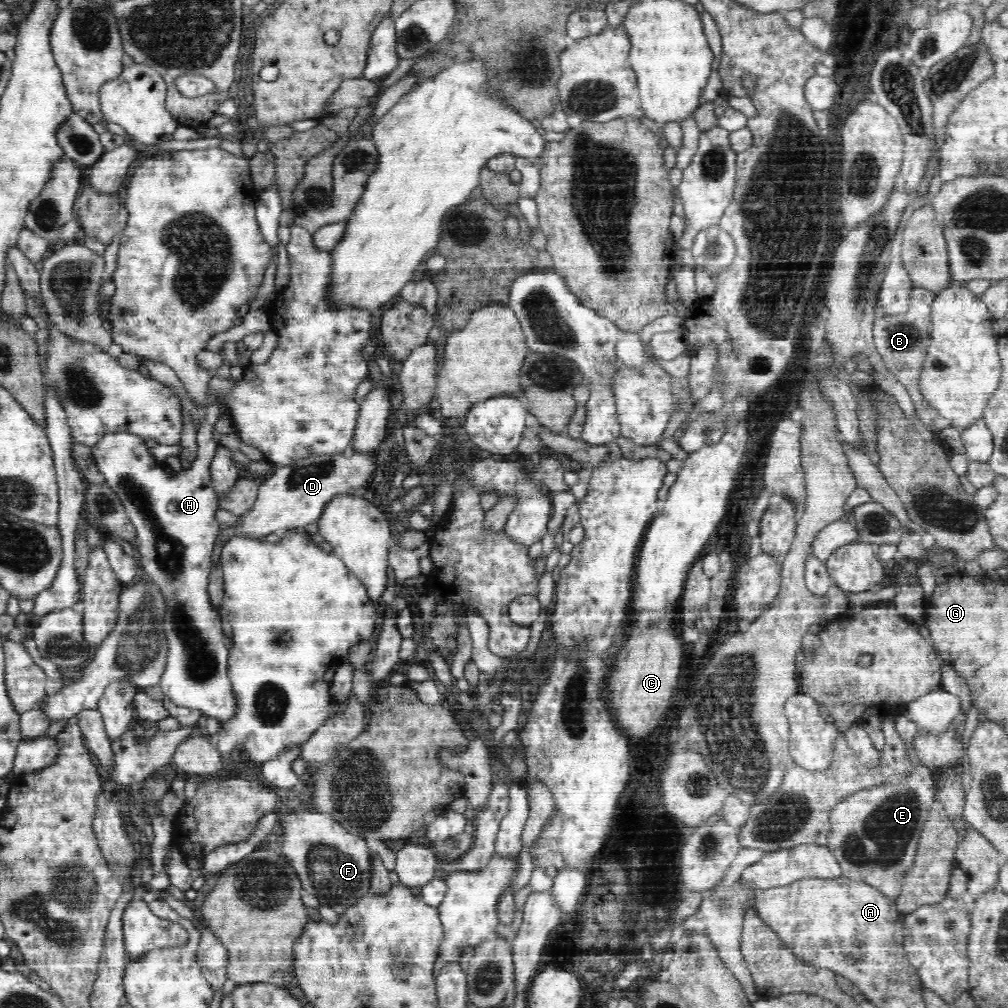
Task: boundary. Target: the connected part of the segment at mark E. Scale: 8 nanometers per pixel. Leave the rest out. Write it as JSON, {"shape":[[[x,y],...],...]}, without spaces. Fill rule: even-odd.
{"shape":[[[895,717],[892,720],[900,735],[905,759],[909,768],[905,769],[898,782],[881,782],[871,788],[845,796],[832,806],[829,817],[829,832],[826,846],[840,865],[842,875],[854,880],[866,880],[875,885],[884,895],[896,900],[901,894],[904,874],[912,864],[917,840],[927,822],[934,796],[937,792],[932,770],[918,757],[915,736],[919,726],[910,718]]]}

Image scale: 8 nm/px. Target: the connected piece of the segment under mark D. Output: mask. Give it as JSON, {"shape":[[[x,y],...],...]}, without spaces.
{"shape":[[[349,447],[346,451],[330,455],[314,455],[300,458],[288,466],[274,468],[267,476],[258,481],[259,493],[253,509],[241,517],[239,527],[230,529],[224,527],[220,535],[223,540],[240,534],[260,538],[271,532],[283,533],[289,529],[300,527],[317,521],[327,508],[327,504],[339,498],[340,495],[352,495],[354,490],[360,490],[368,484],[370,476],[378,468],[376,451]]]}

